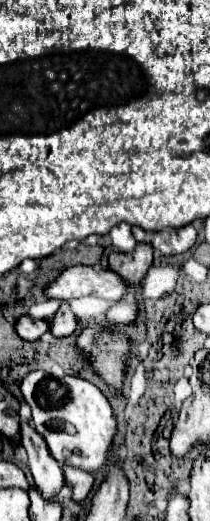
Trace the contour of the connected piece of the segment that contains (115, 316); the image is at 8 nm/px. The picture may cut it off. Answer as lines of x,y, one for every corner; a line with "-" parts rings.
122,300
122,302
114,304
114,306
106,312
108,320
114,322
114,324
130,324
130,322
136,320
136,314
138,314
138,306
136,306
134,300
132,300
132,302

